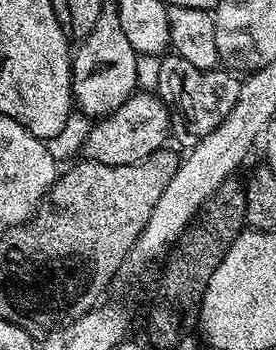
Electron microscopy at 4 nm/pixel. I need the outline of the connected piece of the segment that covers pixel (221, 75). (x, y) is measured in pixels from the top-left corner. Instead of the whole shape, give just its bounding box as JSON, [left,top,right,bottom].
[156,52,242,148]

